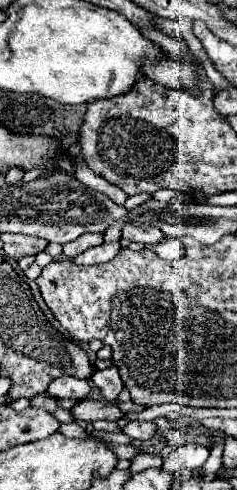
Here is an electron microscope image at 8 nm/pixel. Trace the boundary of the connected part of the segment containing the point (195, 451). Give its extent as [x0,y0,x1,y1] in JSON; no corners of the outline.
[163,443,209,473]

